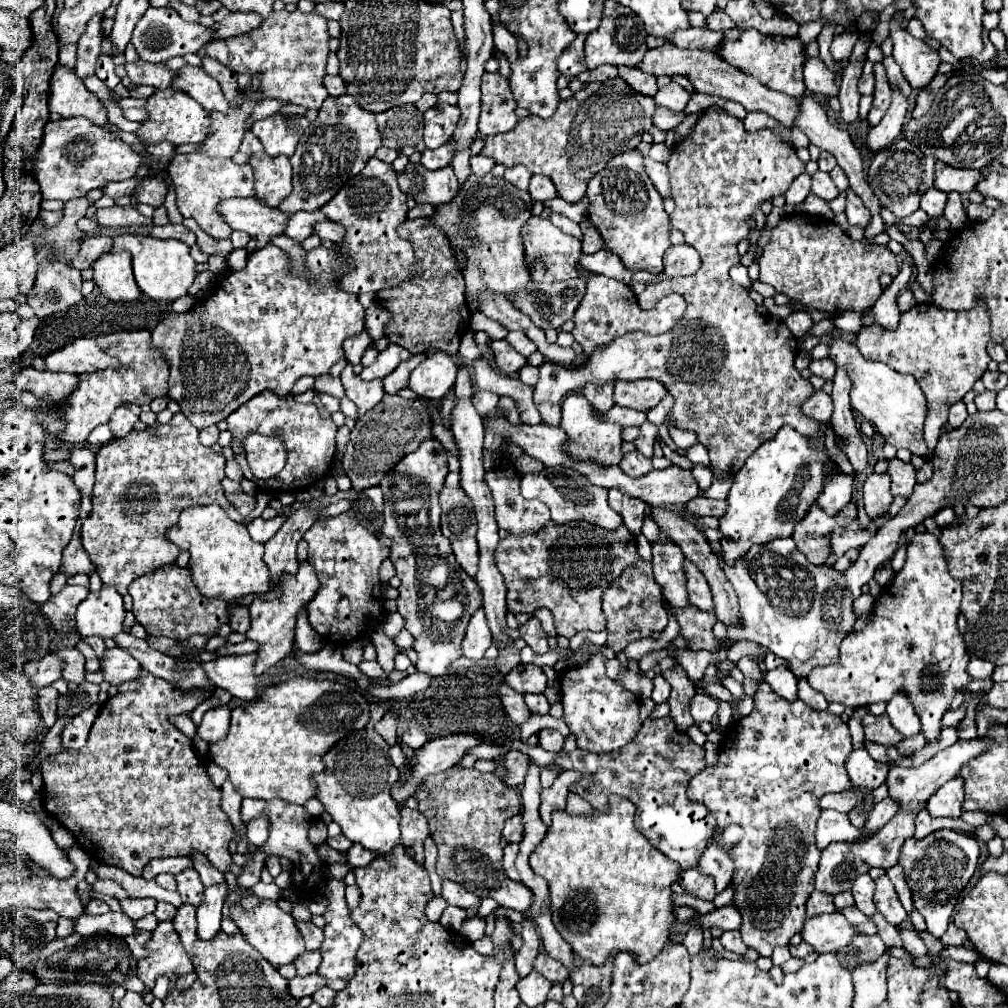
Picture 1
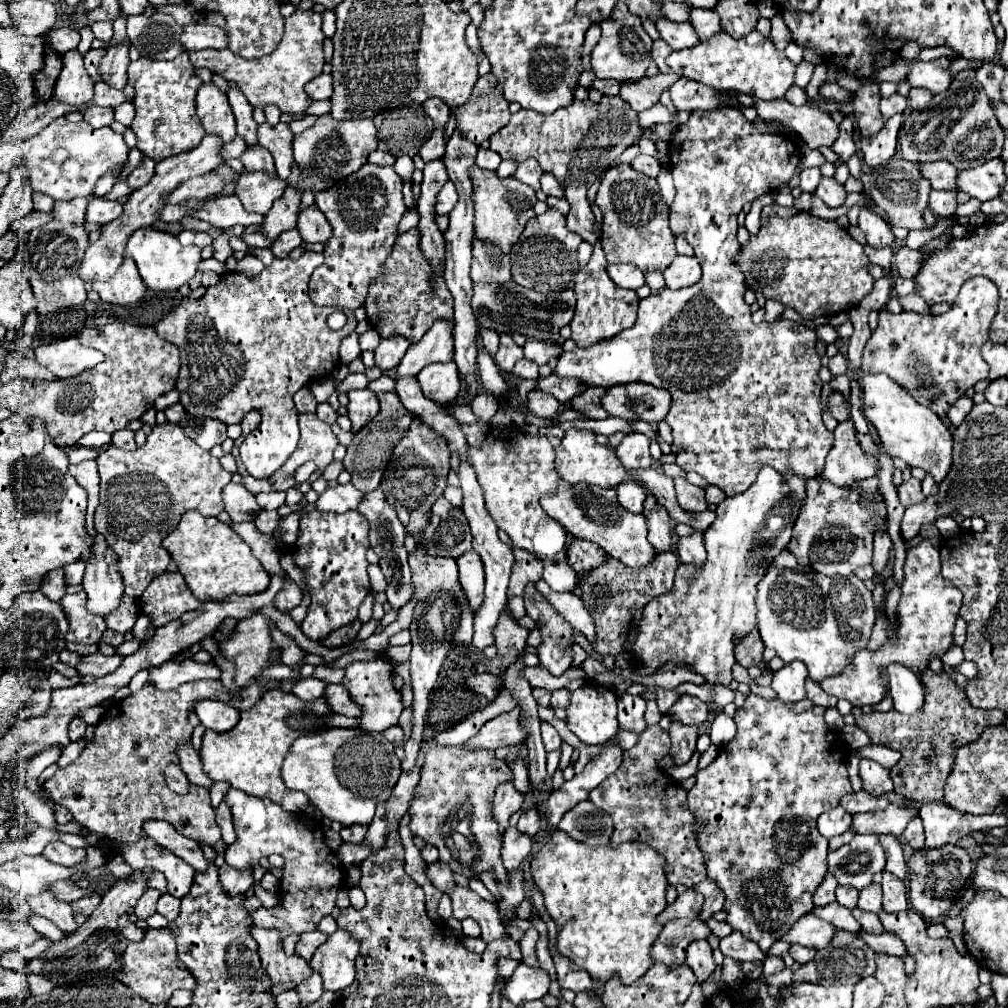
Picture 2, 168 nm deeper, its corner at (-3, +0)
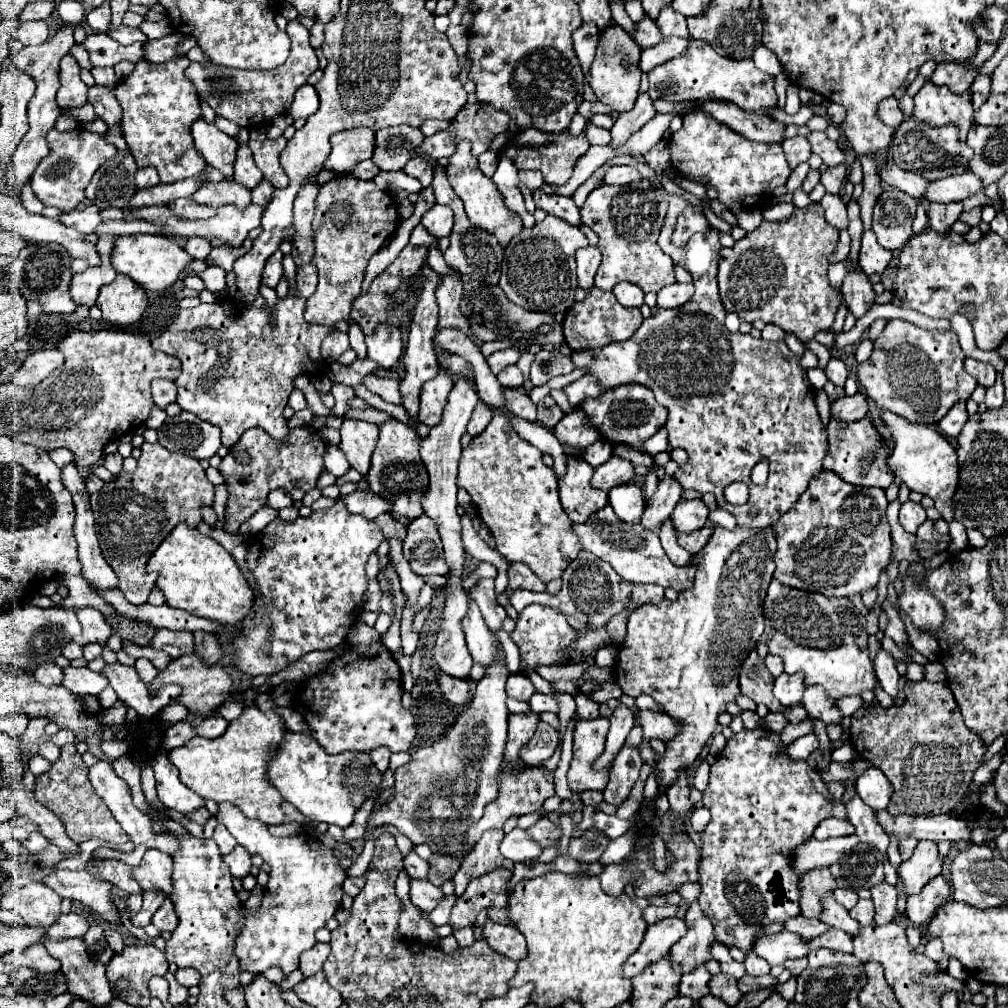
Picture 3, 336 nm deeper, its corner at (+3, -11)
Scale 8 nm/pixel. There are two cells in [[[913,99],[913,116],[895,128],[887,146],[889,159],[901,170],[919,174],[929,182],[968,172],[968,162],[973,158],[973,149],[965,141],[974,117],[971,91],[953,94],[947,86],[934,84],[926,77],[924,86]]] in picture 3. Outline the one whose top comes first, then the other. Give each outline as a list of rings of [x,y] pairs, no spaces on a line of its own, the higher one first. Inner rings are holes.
[[[931,78],[914,97],[914,113],[911,118],[928,123],[929,126],[957,125],[959,138],[965,141],[973,125],[971,91],[962,95],[953,94],[947,86],[937,85]]]
[[[911,117],[905,118],[900,126],[895,128],[892,141],[887,146],[887,153],[889,159],[901,170],[919,174],[929,182],[965,174],[969,171],[968,162],[973,158],[973,149],[959,138],[957,125],[949,123],[943,126],[929,126],[928,123]]]

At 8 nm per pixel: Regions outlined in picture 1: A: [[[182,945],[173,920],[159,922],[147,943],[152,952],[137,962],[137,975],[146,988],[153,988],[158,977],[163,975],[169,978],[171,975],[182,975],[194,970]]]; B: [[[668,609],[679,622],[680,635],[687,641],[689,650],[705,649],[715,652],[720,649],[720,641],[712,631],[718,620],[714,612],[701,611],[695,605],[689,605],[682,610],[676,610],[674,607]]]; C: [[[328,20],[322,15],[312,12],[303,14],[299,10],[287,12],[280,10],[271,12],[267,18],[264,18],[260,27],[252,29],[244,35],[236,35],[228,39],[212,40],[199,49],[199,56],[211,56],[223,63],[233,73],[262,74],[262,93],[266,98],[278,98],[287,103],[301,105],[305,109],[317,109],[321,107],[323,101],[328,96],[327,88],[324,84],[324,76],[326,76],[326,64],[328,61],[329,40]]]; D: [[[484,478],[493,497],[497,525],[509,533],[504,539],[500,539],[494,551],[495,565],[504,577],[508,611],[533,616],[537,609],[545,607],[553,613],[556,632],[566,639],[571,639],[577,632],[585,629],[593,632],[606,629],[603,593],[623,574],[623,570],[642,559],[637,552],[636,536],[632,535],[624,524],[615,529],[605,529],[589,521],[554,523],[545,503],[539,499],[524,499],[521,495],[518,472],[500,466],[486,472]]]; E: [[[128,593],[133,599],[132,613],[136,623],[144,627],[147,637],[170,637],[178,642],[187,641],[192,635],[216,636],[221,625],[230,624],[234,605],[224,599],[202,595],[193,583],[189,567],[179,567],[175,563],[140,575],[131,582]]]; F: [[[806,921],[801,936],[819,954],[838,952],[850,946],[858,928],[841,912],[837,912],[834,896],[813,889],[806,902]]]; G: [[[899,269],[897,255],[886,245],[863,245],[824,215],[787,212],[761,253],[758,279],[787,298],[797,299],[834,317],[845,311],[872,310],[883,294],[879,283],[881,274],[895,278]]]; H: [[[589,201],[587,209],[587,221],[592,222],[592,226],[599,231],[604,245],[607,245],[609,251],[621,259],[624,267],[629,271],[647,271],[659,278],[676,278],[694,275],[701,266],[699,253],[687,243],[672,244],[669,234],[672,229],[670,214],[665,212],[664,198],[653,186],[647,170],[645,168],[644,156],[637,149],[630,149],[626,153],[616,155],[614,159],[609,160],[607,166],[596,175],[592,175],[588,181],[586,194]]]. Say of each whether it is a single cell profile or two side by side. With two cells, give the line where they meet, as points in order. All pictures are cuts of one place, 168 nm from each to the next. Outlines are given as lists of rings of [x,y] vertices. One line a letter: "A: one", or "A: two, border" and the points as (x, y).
A: one
B: one
C: one
D: two, border (551, 520), (533, 532), (509, 534)
E: one
F: two, border (835, 910), (820, 914), (806, 918)
G: one
H: two, border (671, 243), (661, 259), (663, 276)

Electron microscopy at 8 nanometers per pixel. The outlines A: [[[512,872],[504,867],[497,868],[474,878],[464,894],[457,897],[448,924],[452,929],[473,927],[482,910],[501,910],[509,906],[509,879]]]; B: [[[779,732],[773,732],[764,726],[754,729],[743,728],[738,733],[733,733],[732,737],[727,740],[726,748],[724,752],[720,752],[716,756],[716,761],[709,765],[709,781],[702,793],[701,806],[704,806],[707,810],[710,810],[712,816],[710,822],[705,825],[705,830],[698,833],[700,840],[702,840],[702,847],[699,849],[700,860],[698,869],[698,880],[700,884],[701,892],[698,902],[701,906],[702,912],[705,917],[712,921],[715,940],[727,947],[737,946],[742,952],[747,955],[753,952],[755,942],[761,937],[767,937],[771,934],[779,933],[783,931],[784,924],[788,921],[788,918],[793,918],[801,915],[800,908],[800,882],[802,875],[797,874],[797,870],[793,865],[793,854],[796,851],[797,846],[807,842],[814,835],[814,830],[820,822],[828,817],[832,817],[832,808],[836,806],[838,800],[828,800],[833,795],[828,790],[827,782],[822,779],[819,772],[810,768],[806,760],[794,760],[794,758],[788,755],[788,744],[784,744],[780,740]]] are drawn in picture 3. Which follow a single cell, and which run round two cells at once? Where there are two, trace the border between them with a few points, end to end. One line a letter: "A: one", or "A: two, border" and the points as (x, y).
A: one
B: one

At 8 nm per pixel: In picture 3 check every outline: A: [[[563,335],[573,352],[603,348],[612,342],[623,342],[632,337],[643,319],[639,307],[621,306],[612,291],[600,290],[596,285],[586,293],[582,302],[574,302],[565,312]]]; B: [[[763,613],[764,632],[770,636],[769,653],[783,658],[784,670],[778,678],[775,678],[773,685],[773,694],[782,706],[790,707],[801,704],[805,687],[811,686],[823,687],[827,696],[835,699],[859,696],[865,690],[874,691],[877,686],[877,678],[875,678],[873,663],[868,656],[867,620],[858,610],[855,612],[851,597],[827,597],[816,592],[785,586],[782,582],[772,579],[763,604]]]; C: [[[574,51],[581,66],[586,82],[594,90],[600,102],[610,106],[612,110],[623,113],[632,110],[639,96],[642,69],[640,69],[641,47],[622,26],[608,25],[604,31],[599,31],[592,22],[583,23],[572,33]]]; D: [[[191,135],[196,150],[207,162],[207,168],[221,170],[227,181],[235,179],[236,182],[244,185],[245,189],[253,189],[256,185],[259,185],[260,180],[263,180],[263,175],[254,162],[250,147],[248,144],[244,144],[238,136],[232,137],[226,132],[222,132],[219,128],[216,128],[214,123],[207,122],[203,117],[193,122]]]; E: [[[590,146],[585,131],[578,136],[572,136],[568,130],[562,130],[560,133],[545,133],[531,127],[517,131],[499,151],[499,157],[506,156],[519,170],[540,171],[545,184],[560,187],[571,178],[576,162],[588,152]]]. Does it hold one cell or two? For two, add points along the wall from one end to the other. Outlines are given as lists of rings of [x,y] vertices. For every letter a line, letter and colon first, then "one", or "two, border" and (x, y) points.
A: one
B: two, border (783, 671), (788, 673), (799, 672), (802, 675), (805, 686)
C: two, border (600, 32), (596, 42), (596, 53), (586, 75)
D: two, border (235, 137), (237, 148), (232, 166), (233, 178)
E: one

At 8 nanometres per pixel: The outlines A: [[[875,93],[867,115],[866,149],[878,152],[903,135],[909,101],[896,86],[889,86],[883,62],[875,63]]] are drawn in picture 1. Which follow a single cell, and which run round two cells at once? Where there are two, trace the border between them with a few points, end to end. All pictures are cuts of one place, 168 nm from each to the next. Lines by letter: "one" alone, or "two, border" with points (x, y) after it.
A: two, border (892, 86), (890, 89), (890, 101), (884, 115), (875, 126), (869, 127)

